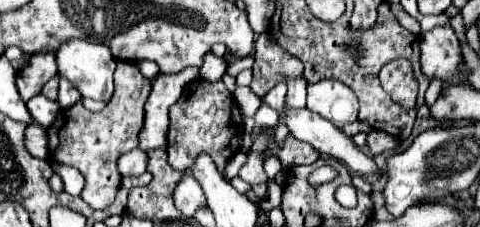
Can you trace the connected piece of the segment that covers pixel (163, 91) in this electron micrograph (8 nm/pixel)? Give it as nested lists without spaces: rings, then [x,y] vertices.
[[[183,68],[175,74],[163,74],[153,80],[153,90],[145,104],[145,126],[139,134],[139,148],[149,152],[151,148],[167,146],[169,108],[181,98],[183,88],[199,78],[199,68]]]

